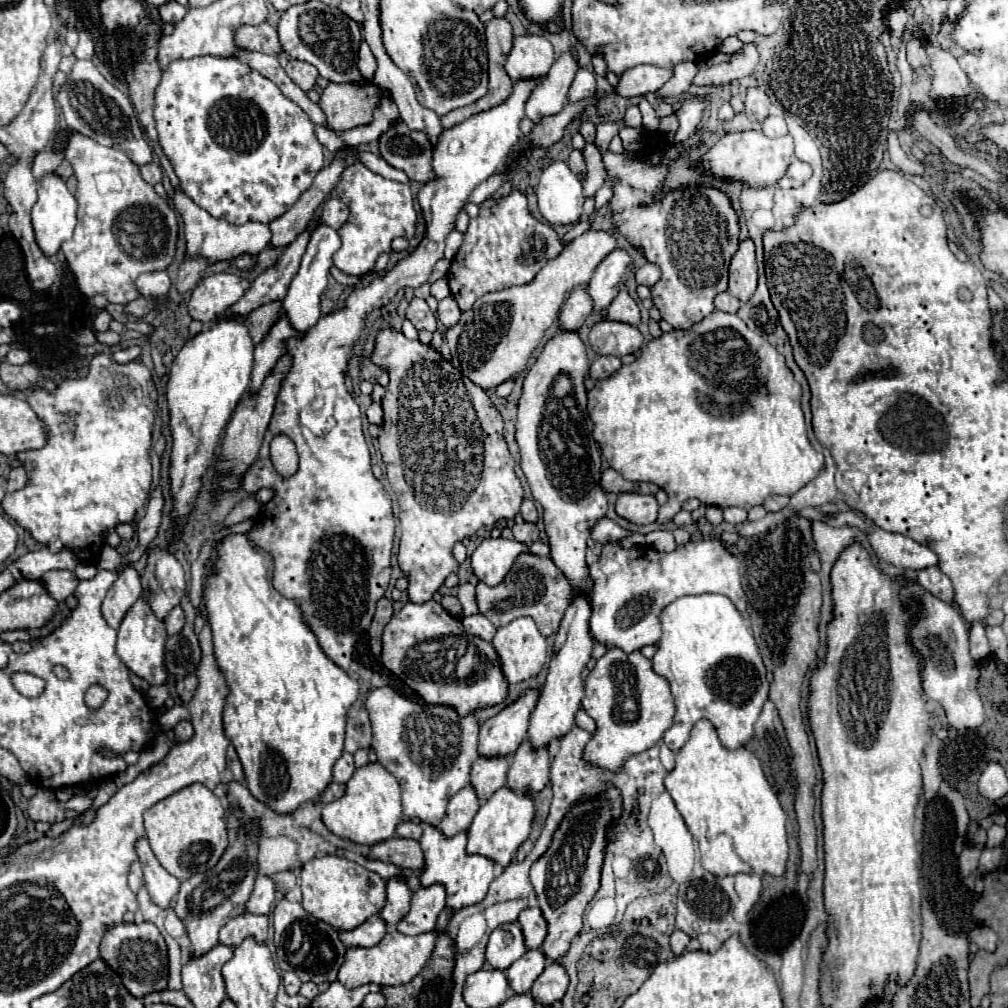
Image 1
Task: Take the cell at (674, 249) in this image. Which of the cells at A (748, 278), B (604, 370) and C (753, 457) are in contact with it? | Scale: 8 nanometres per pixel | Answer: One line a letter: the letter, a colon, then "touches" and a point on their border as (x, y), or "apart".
A: touches (728, 265)
B: apart
C: touches (695, 323)

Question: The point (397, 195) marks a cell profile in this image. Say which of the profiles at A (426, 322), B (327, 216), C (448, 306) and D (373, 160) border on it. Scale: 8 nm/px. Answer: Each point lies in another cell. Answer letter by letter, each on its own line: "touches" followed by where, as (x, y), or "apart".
A: apart
B: touches (346, 207)
C: apart
D: touches (382, 175)

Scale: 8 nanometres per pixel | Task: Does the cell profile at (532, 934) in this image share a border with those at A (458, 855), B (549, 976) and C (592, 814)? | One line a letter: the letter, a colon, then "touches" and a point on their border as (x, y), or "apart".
A: apart
B: apart
C: touches (546, 923)

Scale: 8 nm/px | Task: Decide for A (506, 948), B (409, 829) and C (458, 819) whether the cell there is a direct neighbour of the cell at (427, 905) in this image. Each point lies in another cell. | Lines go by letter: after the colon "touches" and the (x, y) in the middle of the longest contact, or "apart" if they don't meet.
A: apart
B: apart
C: apart

